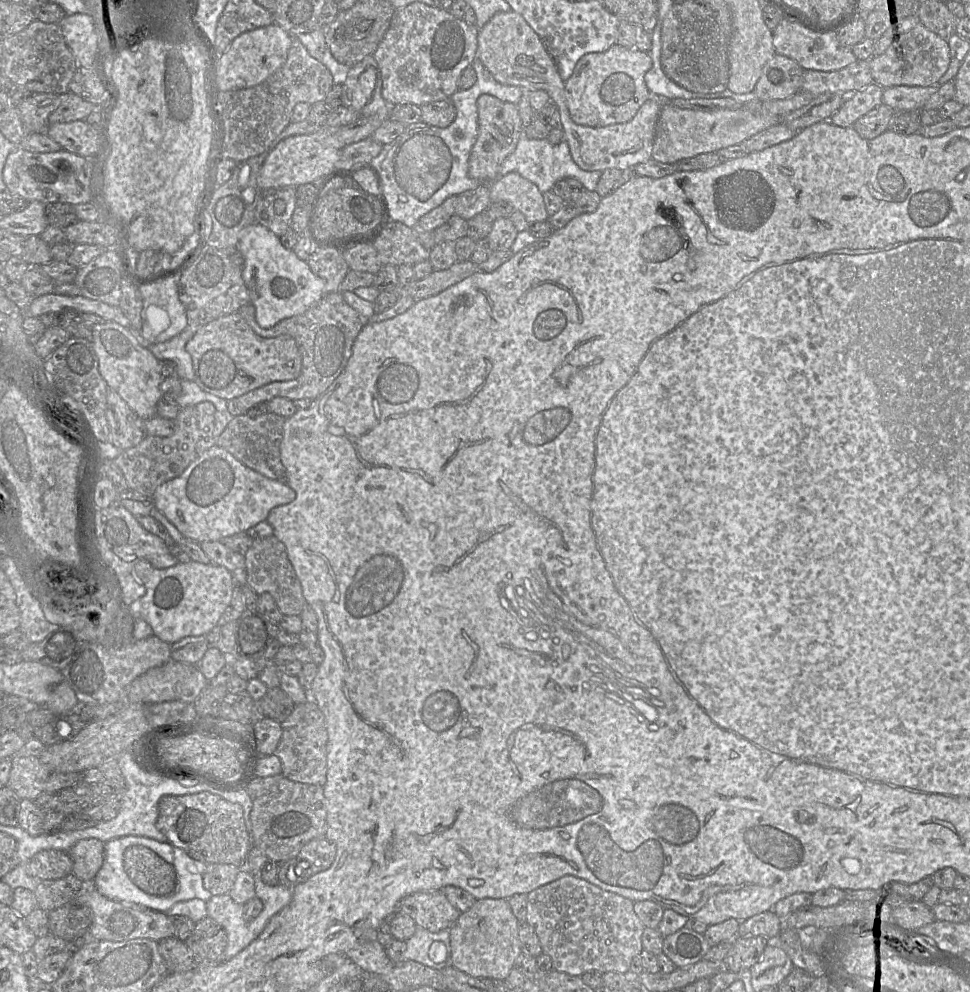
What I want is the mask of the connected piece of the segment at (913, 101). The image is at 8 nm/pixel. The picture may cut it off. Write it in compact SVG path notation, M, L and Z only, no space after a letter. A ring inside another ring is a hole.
M938 84L921 86L893 86L883 88L883 104L896 112L921 111L927 100L938 89Z

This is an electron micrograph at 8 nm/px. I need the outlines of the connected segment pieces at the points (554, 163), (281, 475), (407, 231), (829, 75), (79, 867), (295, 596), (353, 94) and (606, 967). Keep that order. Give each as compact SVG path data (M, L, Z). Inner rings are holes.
M521 133L517 146L501 165L499 177L510 172L517 172L525 179L534 183L541 193L552 189L555 182L567 178L576 178L588 191L595 191L598 181L602 175L601 171L582 170L572 159L570 149L566 140L558 145L551 145L547 139L529 139Z
M272 412L254 418L249 417L247 414L233 416L224 431L216 439L216 445L227 450L238 461L252 470L267 478L286 483L286 468L280 457L285 419L283 416Z
M391 220L380 236L371 243L377 250L382 265L414 265L429 259L430 250L418 241L417 228Z
M858 60L832 72L804 70L802 90L815 97L825 93L838 93L847 97L872 83L869 60Z
M90 838L78 841L69 851L74 865L73 874L84 883L92 883L104 860L105 843Z
M275 535L254 539L245 554L247 584L259 595L270 593L284 615L300 615L307 601L303 595L301 583L294 566L288 558L287 548Z
M372 55L350 67L343 85L344 103L362 116L376 113L387 105L382 96L382 78Z
M572 875L563 876L527 894L527 923L534 928L542 951L550 956L553 970L573 976L588 971L627 973L632 959L643 950L645 926L634 911L634 902Z

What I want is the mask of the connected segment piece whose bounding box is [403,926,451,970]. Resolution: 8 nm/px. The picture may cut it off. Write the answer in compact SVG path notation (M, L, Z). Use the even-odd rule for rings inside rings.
M417 926L415 933L406 940L406 950L403 954L403 960L416 961L440 970L451 966L450 929L431 932ZM434 941L441 941L445 944L447 955L444 962L436 963L429 957L429 948Z

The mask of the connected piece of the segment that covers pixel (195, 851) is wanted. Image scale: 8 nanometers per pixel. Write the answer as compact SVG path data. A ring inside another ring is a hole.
M205 791L183 796L163 796L158 804L156 827L171 844L195 860L205 864L246 868L251 838L246 829L243 808L237 803Z

